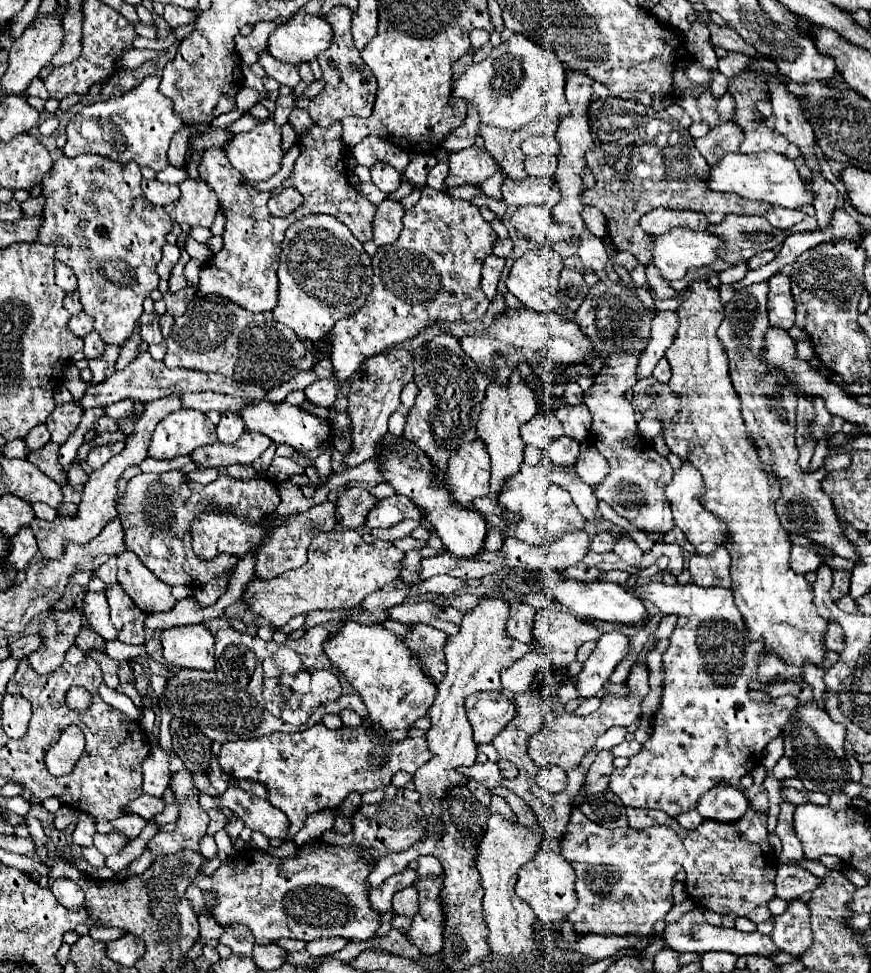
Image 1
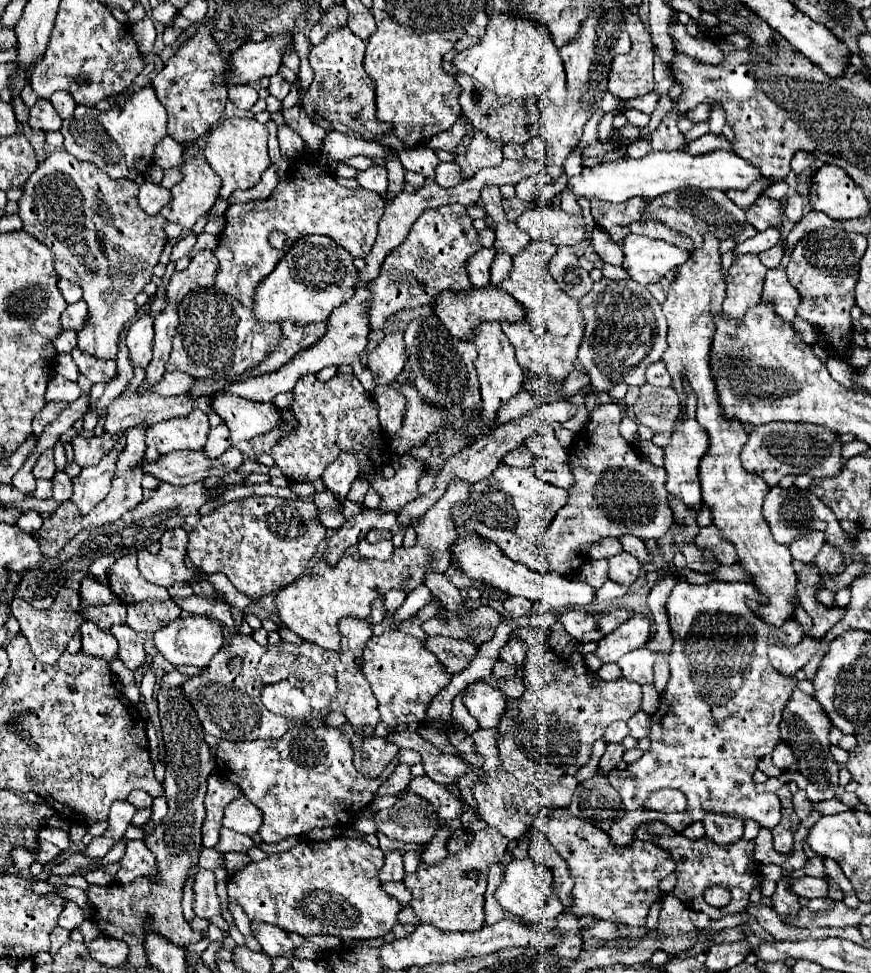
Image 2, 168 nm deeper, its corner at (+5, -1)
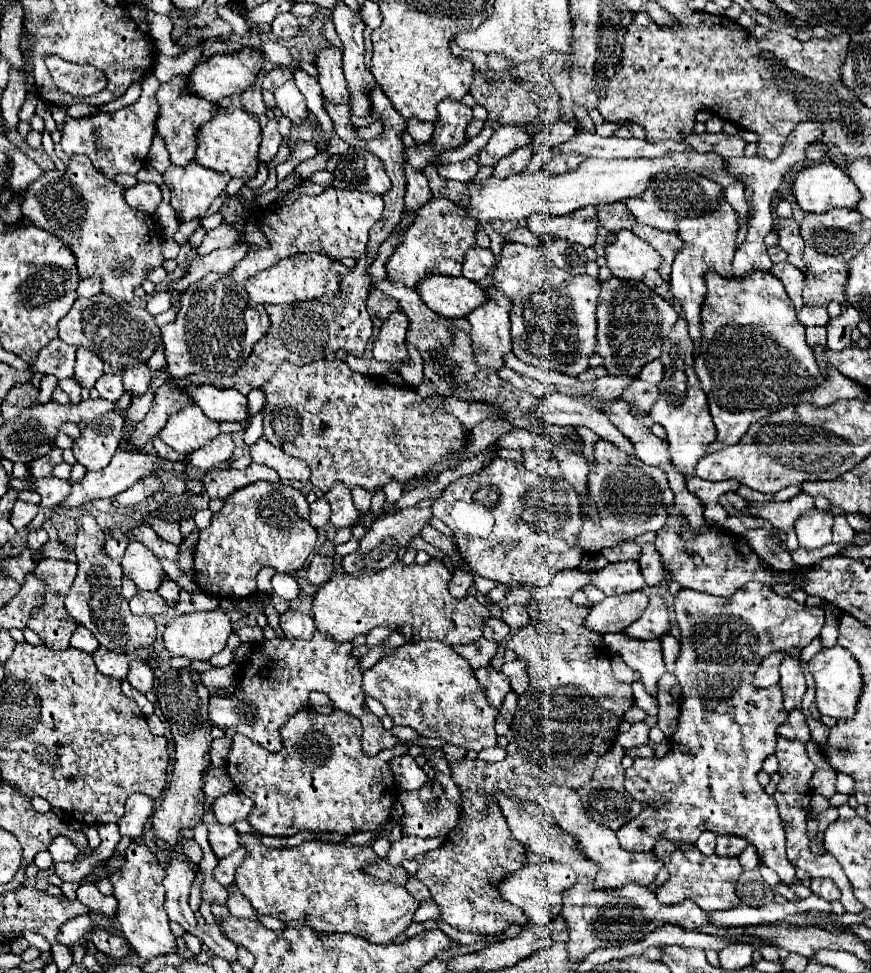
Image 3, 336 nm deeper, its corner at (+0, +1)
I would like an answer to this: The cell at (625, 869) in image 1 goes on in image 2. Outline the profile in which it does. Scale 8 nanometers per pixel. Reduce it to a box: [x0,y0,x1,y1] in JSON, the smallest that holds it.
[524,810,676,926]

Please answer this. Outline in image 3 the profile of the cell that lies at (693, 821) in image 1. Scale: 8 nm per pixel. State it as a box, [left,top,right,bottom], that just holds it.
[697,832,717,856]

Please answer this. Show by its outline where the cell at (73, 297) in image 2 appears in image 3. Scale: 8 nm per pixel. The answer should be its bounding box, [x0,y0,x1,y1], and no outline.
[79,278,101,298]

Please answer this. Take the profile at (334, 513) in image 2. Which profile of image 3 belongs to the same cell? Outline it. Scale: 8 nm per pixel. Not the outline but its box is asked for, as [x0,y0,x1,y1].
[309,498,331,530]

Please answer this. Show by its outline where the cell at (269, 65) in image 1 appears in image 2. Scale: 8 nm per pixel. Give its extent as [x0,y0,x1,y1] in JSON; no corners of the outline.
[268,74,290,100]

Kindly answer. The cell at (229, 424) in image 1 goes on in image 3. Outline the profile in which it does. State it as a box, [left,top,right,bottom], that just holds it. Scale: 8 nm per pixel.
[187,434,233,470]

